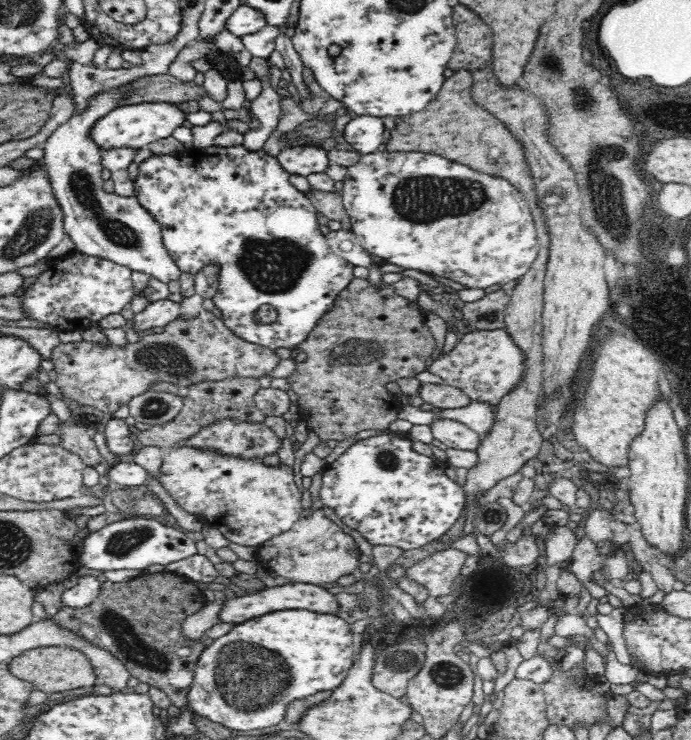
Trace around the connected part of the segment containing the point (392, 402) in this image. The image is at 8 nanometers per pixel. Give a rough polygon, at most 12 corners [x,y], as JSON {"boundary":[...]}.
{"boundary":[[353,278],[287,378],[325,442],[386,430],[384,385],[438,347],[417,302]]}

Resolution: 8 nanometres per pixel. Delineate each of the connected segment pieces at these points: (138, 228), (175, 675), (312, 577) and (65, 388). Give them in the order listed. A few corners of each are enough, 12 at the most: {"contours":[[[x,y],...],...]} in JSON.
{"contours":[[[132,92],[93,97],[42,145],[78,251],[168,284],[182,272],[135,195],[104,190],[94,124]],[[163,571],[50,618],[186,709],[208,603]],[[322,509],[258,545],[257,564],[321,585],[360,568],[351,535]],[[204,308],[107,347],[60,343],[64,397],[109,416],[153,383],[272,377]]]}

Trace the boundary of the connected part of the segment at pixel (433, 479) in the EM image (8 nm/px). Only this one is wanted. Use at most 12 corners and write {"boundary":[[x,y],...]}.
{"boundary":[[392,433],[323,470],[324,506],[370,542],[416,550],[455,527],[448,463]]}

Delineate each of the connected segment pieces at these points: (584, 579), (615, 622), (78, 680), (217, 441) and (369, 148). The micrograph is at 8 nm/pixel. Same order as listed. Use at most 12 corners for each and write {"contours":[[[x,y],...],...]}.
{"contours":[[[587,535],[578,540],[567,569],[599,600],[605,588],[591,581],[609,556]],[[627,609],[596,614],[598,626],[608,639],[620,664],[633,659],[624,643]],[[38,647],[9,672],[46,694],[94,686],[88,657],[74,647]],[[221,418],[184,444],[264,458],[282,439],[264,422]],[[355,116],[344,138],[360,155],[387,141],[381,118]]]}

